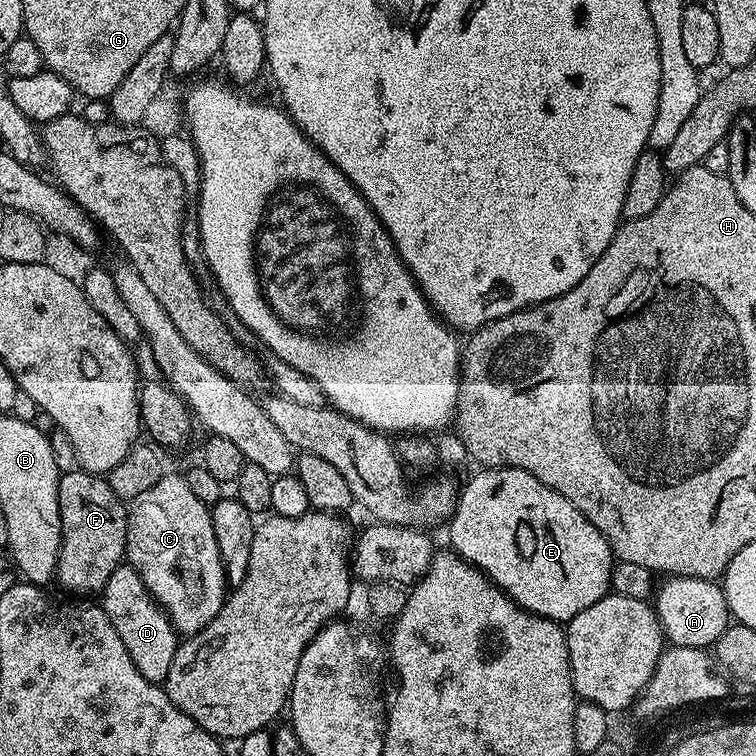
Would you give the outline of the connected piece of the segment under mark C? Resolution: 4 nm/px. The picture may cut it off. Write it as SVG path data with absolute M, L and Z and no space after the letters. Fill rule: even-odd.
M165 474L150 490L138 494L138 498L127 505L128 541L124 547L127 563L132 565L150 590L150 594L164 609L177 633L200 632L218 614L226 599L224 563L218 550L218 538L214 538L214 522L209 505L195 496L194 490L186 486L183 475Z

